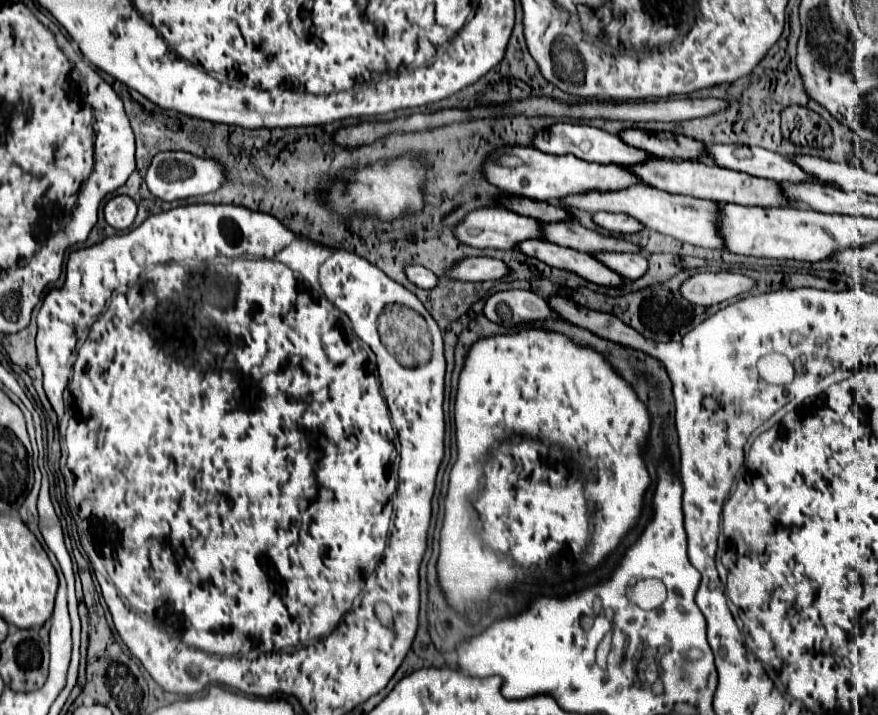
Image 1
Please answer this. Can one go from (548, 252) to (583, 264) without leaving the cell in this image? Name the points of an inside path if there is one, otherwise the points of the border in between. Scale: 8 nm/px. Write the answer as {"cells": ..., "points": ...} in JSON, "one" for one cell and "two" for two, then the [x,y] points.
{"cells":"one","points":[[579,265]]}

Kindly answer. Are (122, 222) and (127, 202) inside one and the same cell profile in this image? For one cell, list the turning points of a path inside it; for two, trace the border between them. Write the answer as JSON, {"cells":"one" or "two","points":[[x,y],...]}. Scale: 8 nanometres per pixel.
{"cells":"one","points":[[125,223]]}

